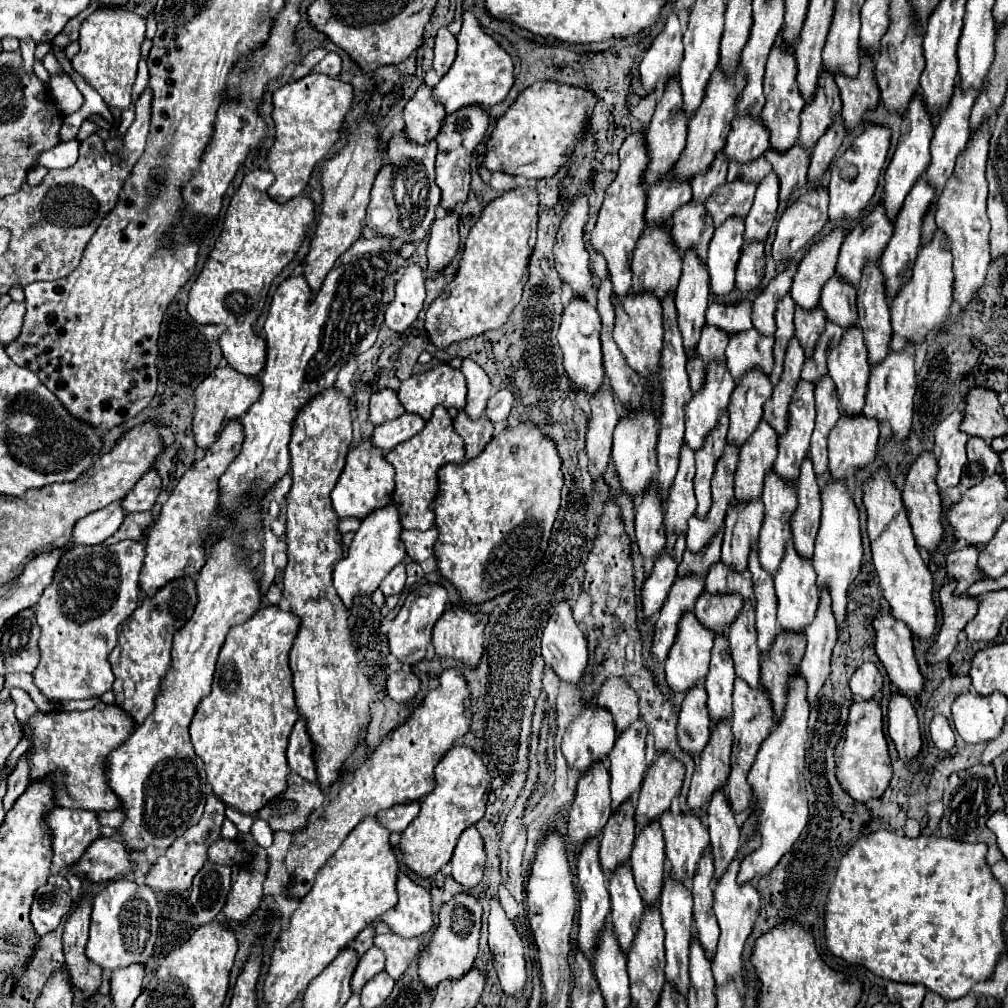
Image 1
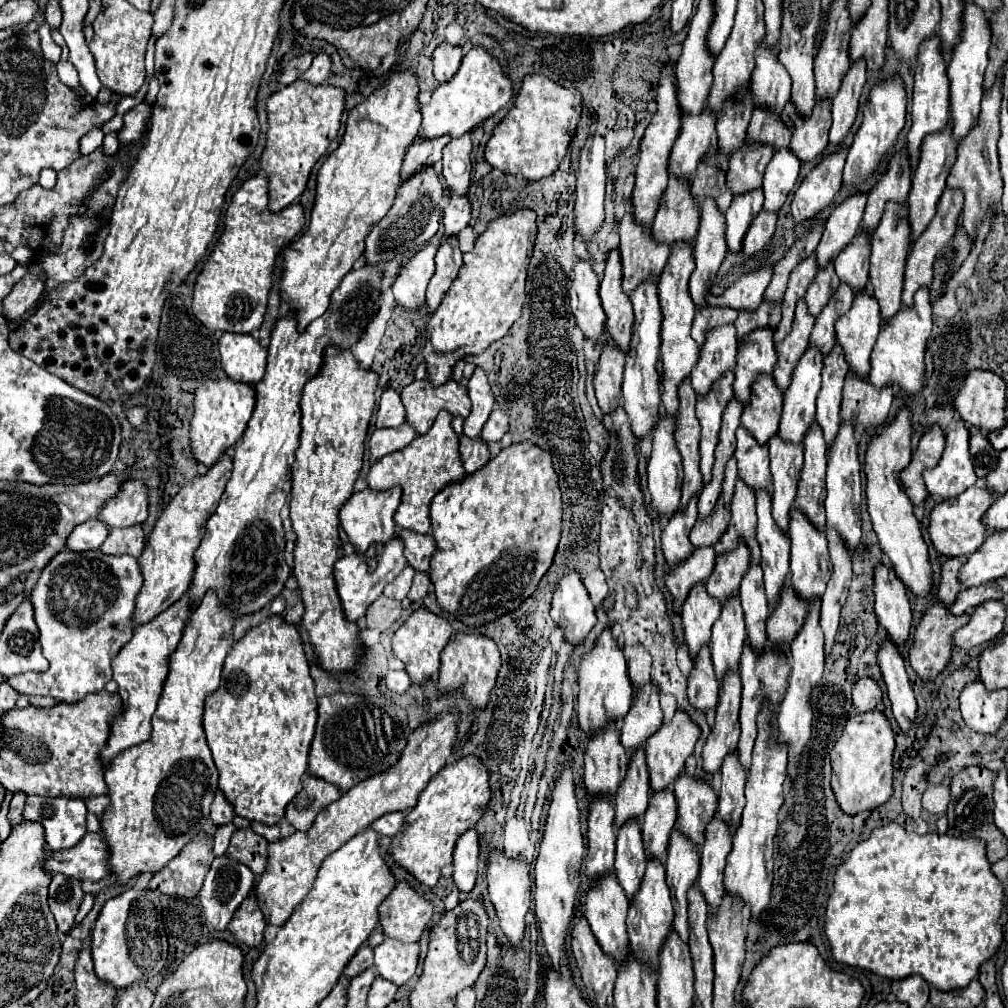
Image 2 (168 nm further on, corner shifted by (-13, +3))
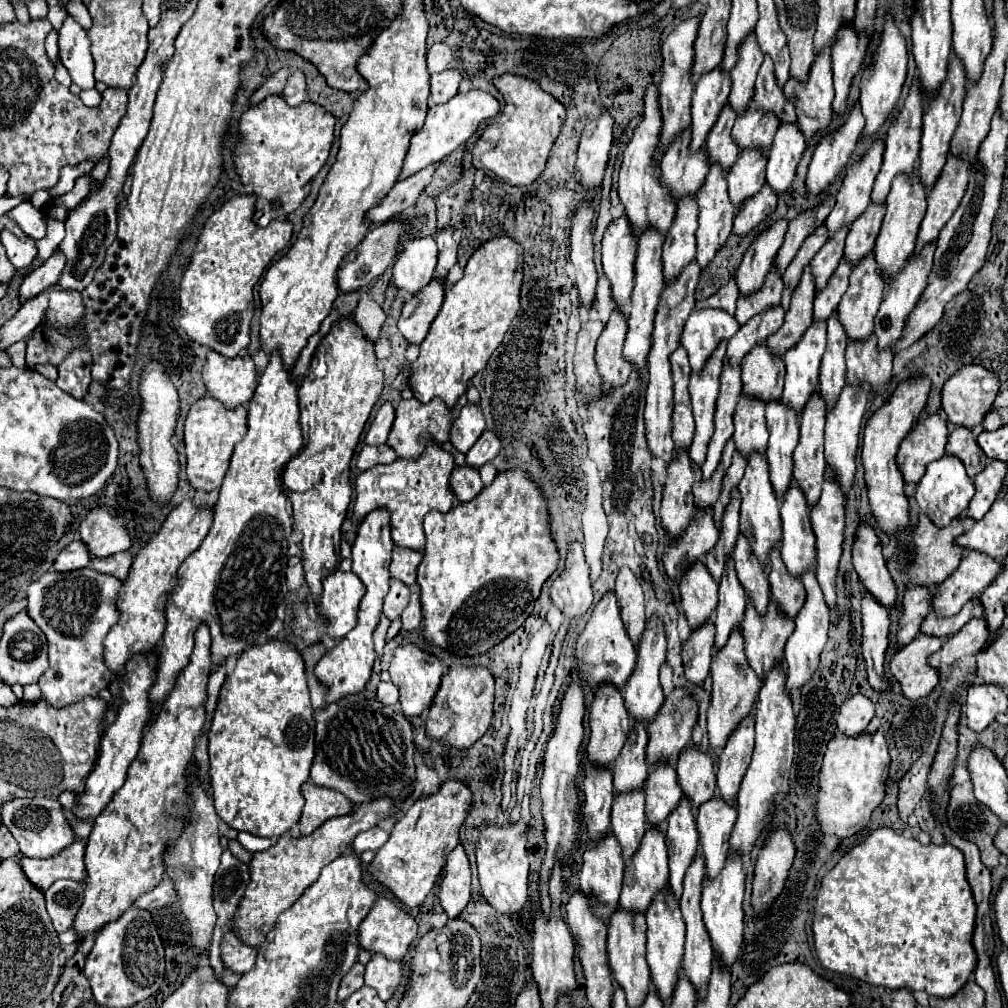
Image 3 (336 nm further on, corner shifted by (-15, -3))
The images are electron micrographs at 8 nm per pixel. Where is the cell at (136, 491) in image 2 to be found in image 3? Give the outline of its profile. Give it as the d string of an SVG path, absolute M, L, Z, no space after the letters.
M107 505L91 509L89 515L81 521L79 533L95 557L107 557L131 547L127 521Z

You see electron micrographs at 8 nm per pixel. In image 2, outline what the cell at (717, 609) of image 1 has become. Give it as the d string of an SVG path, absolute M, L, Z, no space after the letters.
M739 543L733 551L717 555L713 573L705 581L709 595L717 599L725 599L725 595L735 595L747 571L749 561L751 561L751 553L745 543Z

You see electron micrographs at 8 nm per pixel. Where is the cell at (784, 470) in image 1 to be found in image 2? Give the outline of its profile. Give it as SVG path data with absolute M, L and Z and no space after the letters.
M809 345L807 351L797 361L797 365L791 373L791 383L789 383L787 391L783 393L783 411L781 411L781 423L779 423L781 439L801 443L801 439L805 437L805 431L815 421L815 397L817 397L817 391L821 389L821 367L823 367L821 349L815 345Z

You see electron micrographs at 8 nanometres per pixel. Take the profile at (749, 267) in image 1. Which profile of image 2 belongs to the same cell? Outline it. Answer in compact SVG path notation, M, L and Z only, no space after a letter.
M765 209L759 211L759 215L753 219L753 223L749 225L749 229L743 237L745 255L753 255L767 245L767 241L771 239L771 235L775 231L775 221L777 221L777 213L771 213Z

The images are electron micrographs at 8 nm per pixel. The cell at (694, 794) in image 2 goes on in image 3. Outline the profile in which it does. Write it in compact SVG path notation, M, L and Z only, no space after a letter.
M687 747L677 761L677 781L693 809L715 797L715 773L711 757L695 747Z

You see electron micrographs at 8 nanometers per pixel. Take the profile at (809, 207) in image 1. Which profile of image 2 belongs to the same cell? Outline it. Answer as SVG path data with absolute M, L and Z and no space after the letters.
M839 149L823 157L803 179L791 201L791 215L795 221L813 219L827 207L841 189L841 173L847 151Z

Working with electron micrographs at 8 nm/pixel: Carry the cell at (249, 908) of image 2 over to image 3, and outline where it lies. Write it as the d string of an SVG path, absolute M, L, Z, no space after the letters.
M231 929L225 931L221 941L221 959L227 969L231 969L233 973L247 973L255 965L255 957L255 947L245 945Z

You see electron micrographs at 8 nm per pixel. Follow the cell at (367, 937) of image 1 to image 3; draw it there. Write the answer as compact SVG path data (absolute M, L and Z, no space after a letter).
M355 963L353 969L341 979L341 987L339 987L339 999L341 1001L351 997L351 993L355 993L357 989L363 987L363 969L365 969L363 963Z

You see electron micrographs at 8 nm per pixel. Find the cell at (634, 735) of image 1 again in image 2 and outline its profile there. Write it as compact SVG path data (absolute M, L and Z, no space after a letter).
M653 683L633 693L629 713L621 719L621 743L625 749L635 751L643 747L647 737L653 735L663 723L663 711L659 707L659 689Z

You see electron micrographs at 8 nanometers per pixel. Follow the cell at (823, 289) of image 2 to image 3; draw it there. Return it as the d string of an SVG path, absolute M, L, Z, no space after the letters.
M839 229L831 239L827 239L823 249L811 261L811 271L815 277L817 291L823 289L823 285L827 285L827 281L831 279L831 273L835 273L835 269L839 267L839 261L843 257L843 247L845 247L845 235L847 235L847 229Z

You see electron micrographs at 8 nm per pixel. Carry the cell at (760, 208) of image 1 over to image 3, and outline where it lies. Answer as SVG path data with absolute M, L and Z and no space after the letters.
M779 125L767 157L767 185L775 195L783 195L791 187L805 147L805 137L797 125Z

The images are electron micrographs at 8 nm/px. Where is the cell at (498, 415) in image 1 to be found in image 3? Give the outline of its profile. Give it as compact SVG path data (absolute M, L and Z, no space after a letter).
M483 431L483 435L477 439L473 449L467 453L467 465L481 467L483 463L495 459L501 451L501 439L493 431Z

